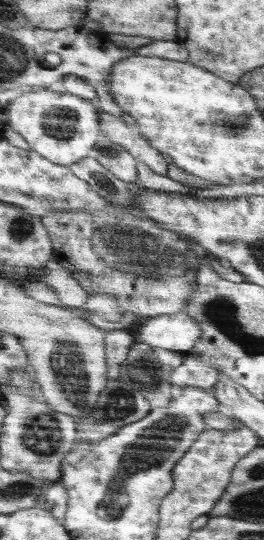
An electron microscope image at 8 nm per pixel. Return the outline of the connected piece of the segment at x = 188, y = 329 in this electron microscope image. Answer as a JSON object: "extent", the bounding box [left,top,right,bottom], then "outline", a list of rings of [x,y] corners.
{"extent":[132,311,202,354],"outline":[[[180,311],[144,319],[132,331],[137,343],[147,343],[151,348],[158,347],[183,354],[193,350],[202,334],[199,323]]]}

